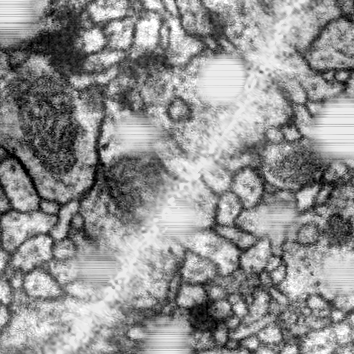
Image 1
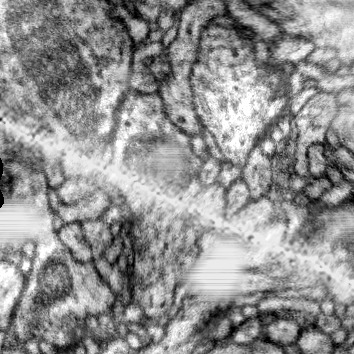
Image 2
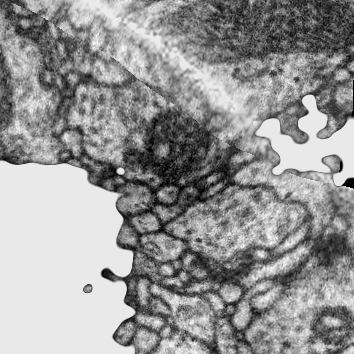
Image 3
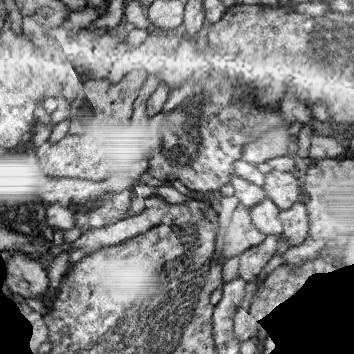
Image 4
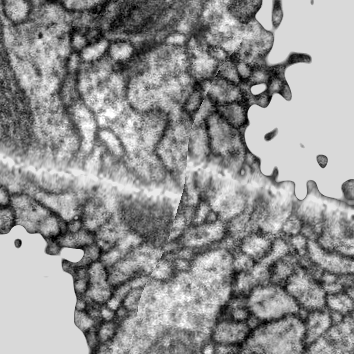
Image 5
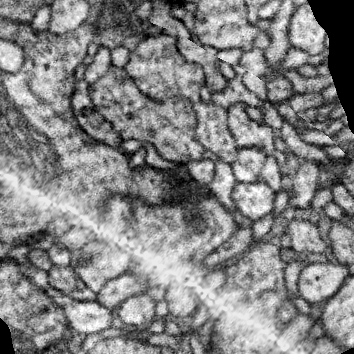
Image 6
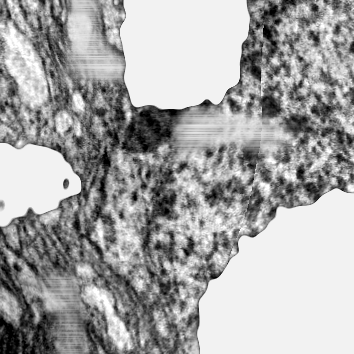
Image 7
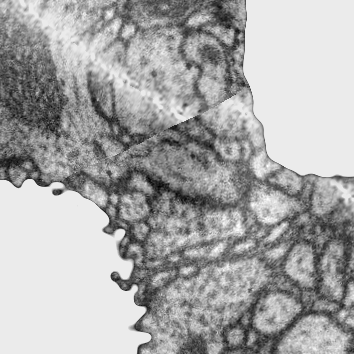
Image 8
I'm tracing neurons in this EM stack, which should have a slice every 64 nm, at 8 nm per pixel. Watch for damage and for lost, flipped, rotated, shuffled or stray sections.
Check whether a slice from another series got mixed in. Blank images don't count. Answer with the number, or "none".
7

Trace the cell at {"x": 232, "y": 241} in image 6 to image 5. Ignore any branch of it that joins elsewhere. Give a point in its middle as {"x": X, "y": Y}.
{"x": 203, "y": 235}

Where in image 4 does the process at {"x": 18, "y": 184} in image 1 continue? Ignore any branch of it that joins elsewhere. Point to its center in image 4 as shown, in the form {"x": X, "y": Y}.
{"x": 242, "y": 233}

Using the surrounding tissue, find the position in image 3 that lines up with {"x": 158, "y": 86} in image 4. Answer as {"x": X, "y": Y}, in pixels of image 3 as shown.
{"x": 158, "y": 206}

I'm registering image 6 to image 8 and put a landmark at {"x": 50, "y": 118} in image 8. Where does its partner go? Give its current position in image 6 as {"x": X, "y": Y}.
{"x": 39, "y": 165}

